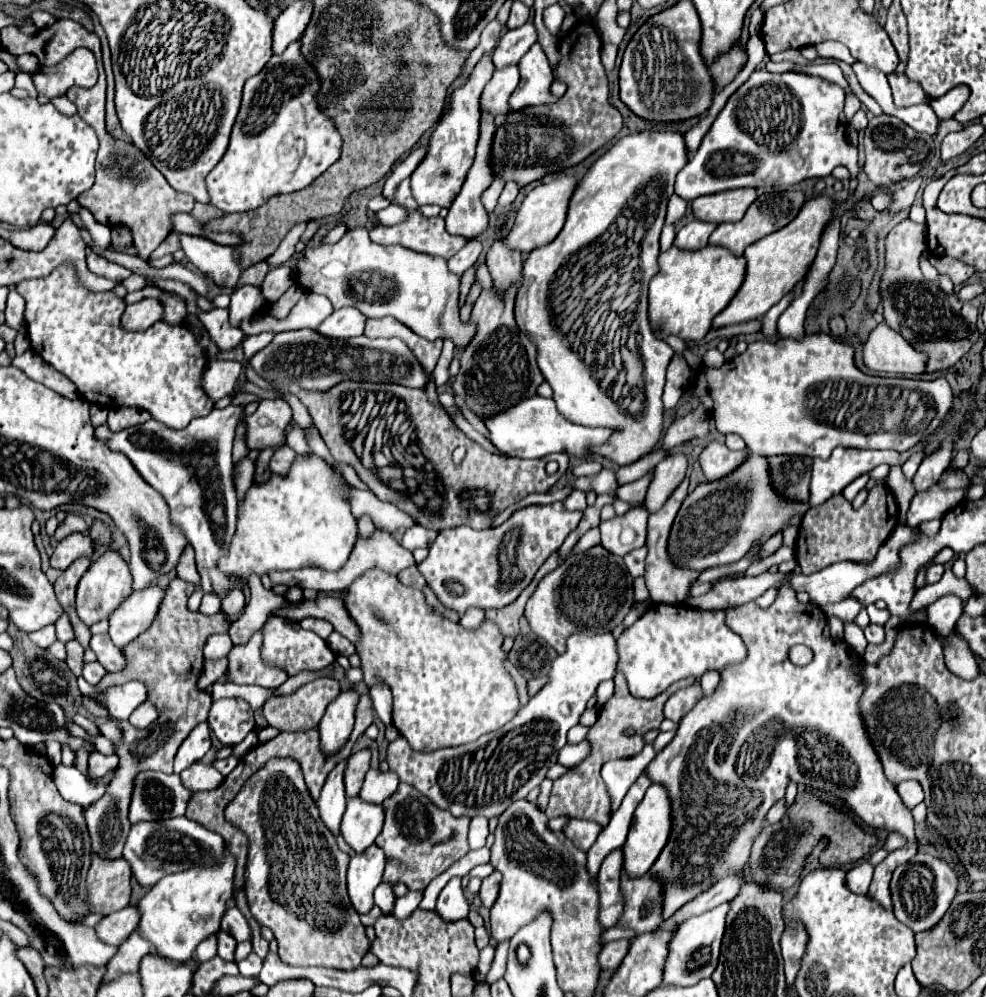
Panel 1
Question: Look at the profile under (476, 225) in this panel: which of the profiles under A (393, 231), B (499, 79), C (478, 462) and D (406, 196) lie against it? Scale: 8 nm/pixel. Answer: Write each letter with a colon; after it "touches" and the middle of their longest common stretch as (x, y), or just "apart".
A: touches (450, 234)
B: touches (487, 111)
C: apart
D: apart

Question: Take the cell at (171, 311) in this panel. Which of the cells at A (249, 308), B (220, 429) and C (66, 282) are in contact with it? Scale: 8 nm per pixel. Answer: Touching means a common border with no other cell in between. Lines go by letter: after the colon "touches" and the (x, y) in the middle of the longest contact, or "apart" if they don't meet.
A: apart
B: apart
C: touches (172, 324)

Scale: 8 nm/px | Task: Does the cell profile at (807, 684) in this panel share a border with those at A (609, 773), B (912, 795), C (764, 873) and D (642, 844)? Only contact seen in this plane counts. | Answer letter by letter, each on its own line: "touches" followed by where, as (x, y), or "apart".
A: touches (650, 762)
B: touches (901, 799)
C: touches (754, 840)
D: touches (671, 820)

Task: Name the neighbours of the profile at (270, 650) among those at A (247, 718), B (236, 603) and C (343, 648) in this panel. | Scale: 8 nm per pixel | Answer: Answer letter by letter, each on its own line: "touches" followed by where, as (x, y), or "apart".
A: apart
B: apart
C: touches (331, 648)

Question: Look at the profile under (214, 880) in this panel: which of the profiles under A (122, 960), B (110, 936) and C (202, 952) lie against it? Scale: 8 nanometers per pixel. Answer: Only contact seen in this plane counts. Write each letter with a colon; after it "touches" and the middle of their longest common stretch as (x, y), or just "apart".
A: touches (145, 938)
B: touches (140, 915)
C: touches (200, 942)

